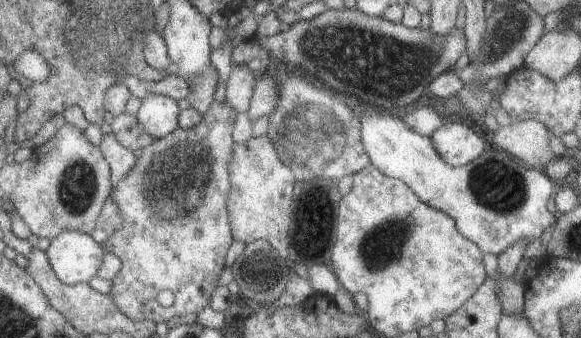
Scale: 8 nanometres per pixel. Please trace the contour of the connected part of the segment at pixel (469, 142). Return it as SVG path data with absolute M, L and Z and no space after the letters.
M453 118L444 122L439 129L436 129L430 135L433 142L434 150L443 158L449 165L462 166L474 160L482 153L485 143L483 138L479 138L471 128L463 124L463 119Z

